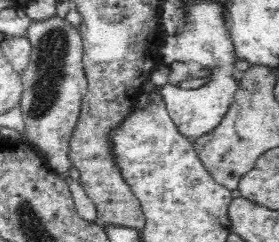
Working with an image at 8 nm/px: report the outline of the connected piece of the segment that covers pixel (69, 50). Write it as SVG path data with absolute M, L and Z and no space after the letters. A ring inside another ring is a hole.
M58 17L43 22L32 22L27 37L32 43L28 66L22 72L21 109L30 144L47 156L48 164L68 182L78 214L96 223L97 210L78 182L72 181L66 170L72 165L68 156L70 137L74 132L82 99L87 93L87 78L83 69L83 42L78 30Z

